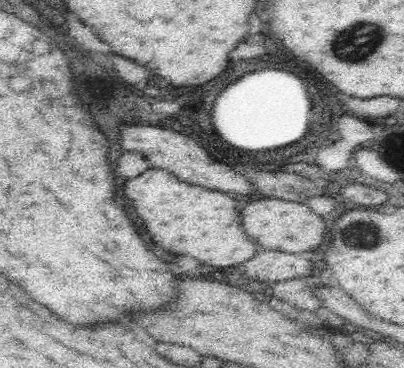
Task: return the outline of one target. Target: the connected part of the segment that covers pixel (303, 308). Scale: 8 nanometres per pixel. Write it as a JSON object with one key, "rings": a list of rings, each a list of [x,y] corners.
{"rings":[[[312,276],[282,282],[268,281],[268,286],[272,290],[272,296],[288,303],[292,311],[301,314],[309,311],[322,313],[320,301],[312,295],[312,290],[316,286],[324,286],[320,283],[320,278]]]}

